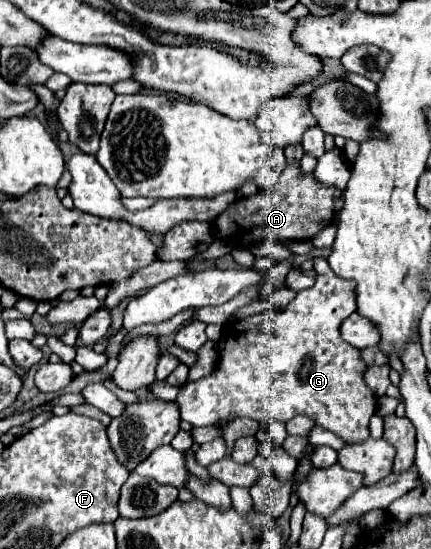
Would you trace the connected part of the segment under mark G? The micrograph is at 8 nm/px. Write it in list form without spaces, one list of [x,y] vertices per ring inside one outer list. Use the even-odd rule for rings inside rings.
[[[313,259],[313,265],[315,265],[315,271],[317,271],[315,285],[311,289],[305,289],[305,291],[297,293],[297,297],[285,309],[269,309],[269,311],[263,311],[259,315],[251,315],[251,317],[245,317],[245,319],[239,319],[239,321],[231,321],[231,323],[227,321],[223,325],[223,333],[221,333],[221,339],[219,339],[219,361],[217,361],[215,369],[207,377],[201,377],[197,381],[187,381],[185,385],[181,385],[181,391],[179,391],[177,399],[175,399],[175,403],[179,407],[181,419],[189,421],[193,427],[207,427],[207,425],[217,425],[217,423],[223,423],[223,421],[229,421],[229,419],[239,419],[239,417],[253,419],[253,421],[259,421],[259,423],[271,423],[271,421],[287,423],[289,419],[293,419],[297,415],[307,415],[307,417],[315,419],[317,425],[321,425],[327,431],[335,433],[337,437],[345,439],[347,445],[353,445],[353,443],[369,439],[369,419],[375,413],[377,397],[375,397],[373,389],[363,379],[363,375],[367,371],[367,365],[361,359],[361,351],[355,349],[353,345],[349,345],[347,341],[343,341],[343,337],[339,333],[341,323],[357,309],[357,303],[355,303],[355,283],[349,281],[349,279],[337,277],[325,259]]]

